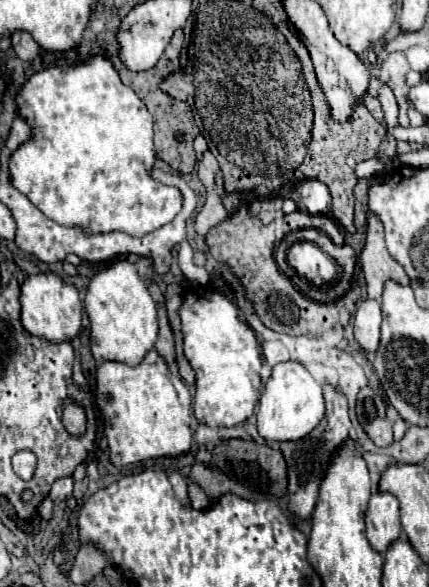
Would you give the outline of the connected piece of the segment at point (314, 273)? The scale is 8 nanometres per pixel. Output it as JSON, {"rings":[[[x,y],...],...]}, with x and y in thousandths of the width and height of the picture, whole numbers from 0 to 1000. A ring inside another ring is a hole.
{"rings":[[[688,412],[669,429],[669,443],[734,487],[762,487],[786,474],[786,450],[725,412]]]}

